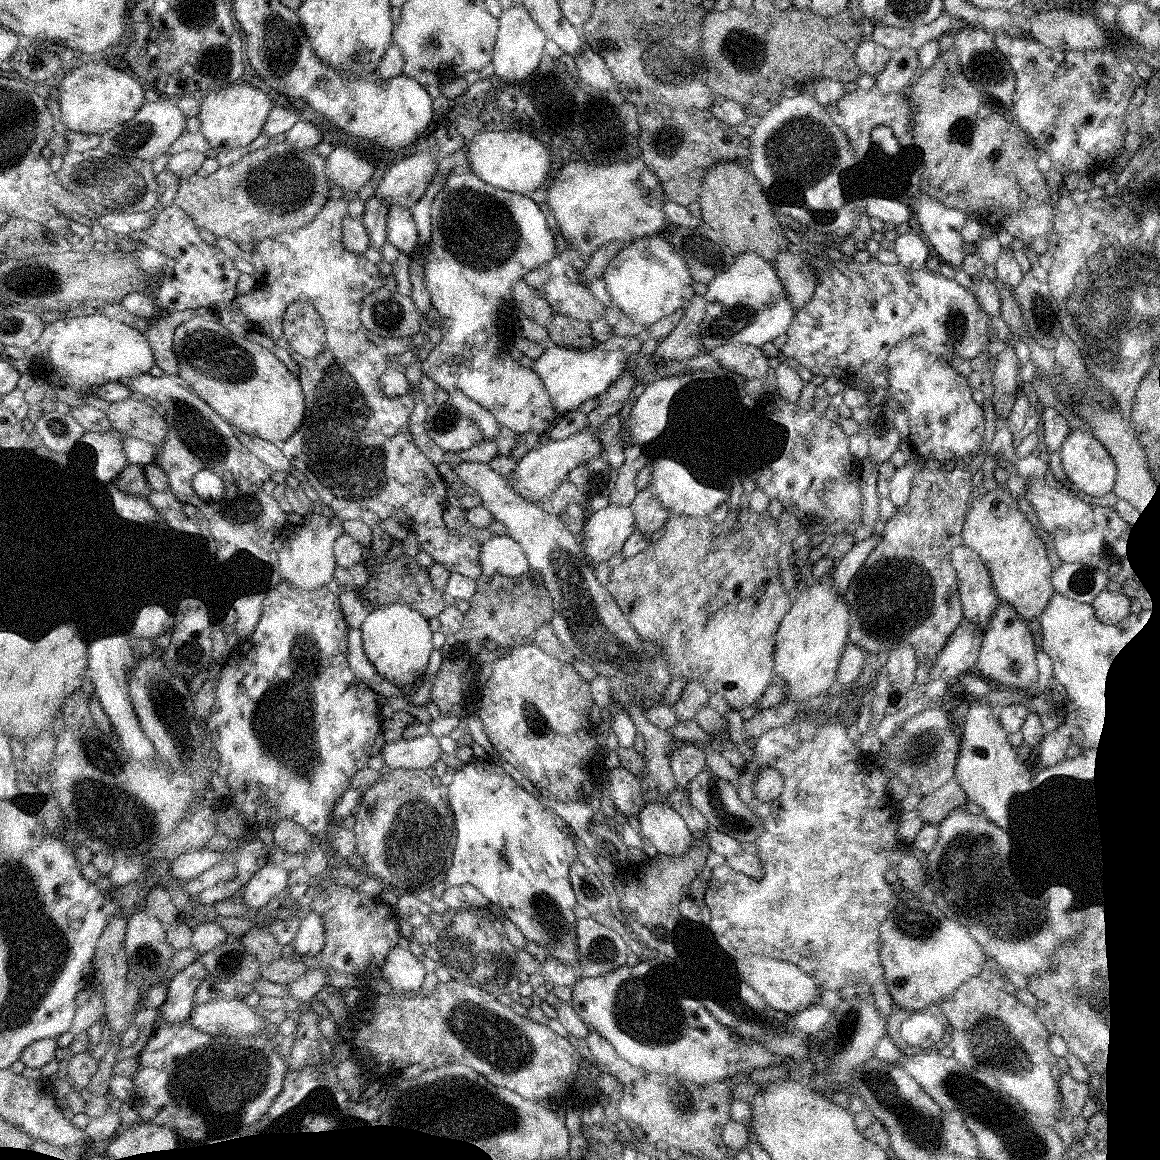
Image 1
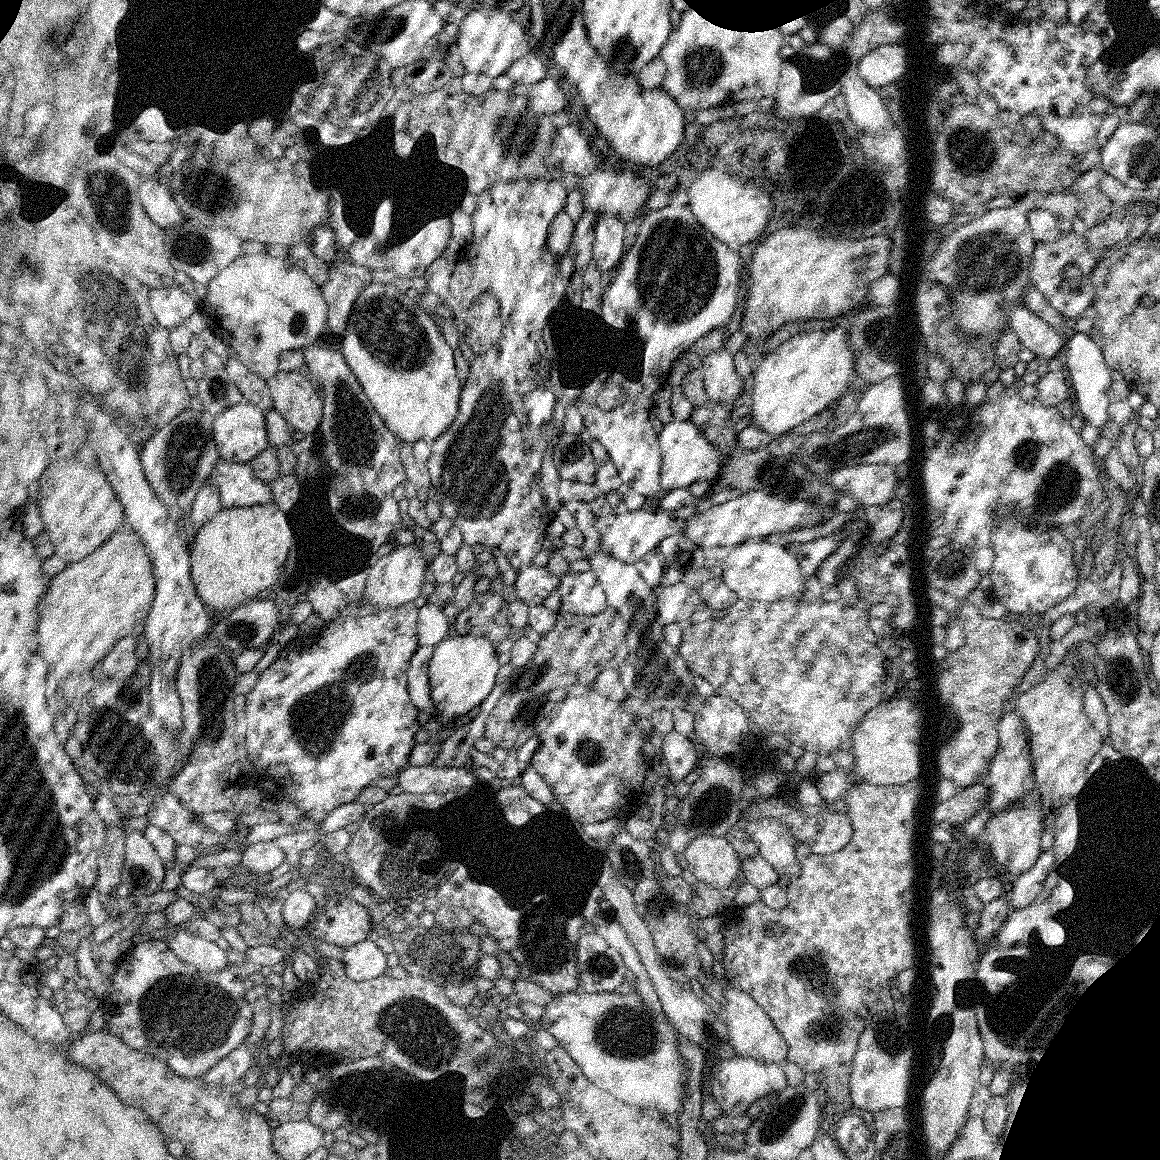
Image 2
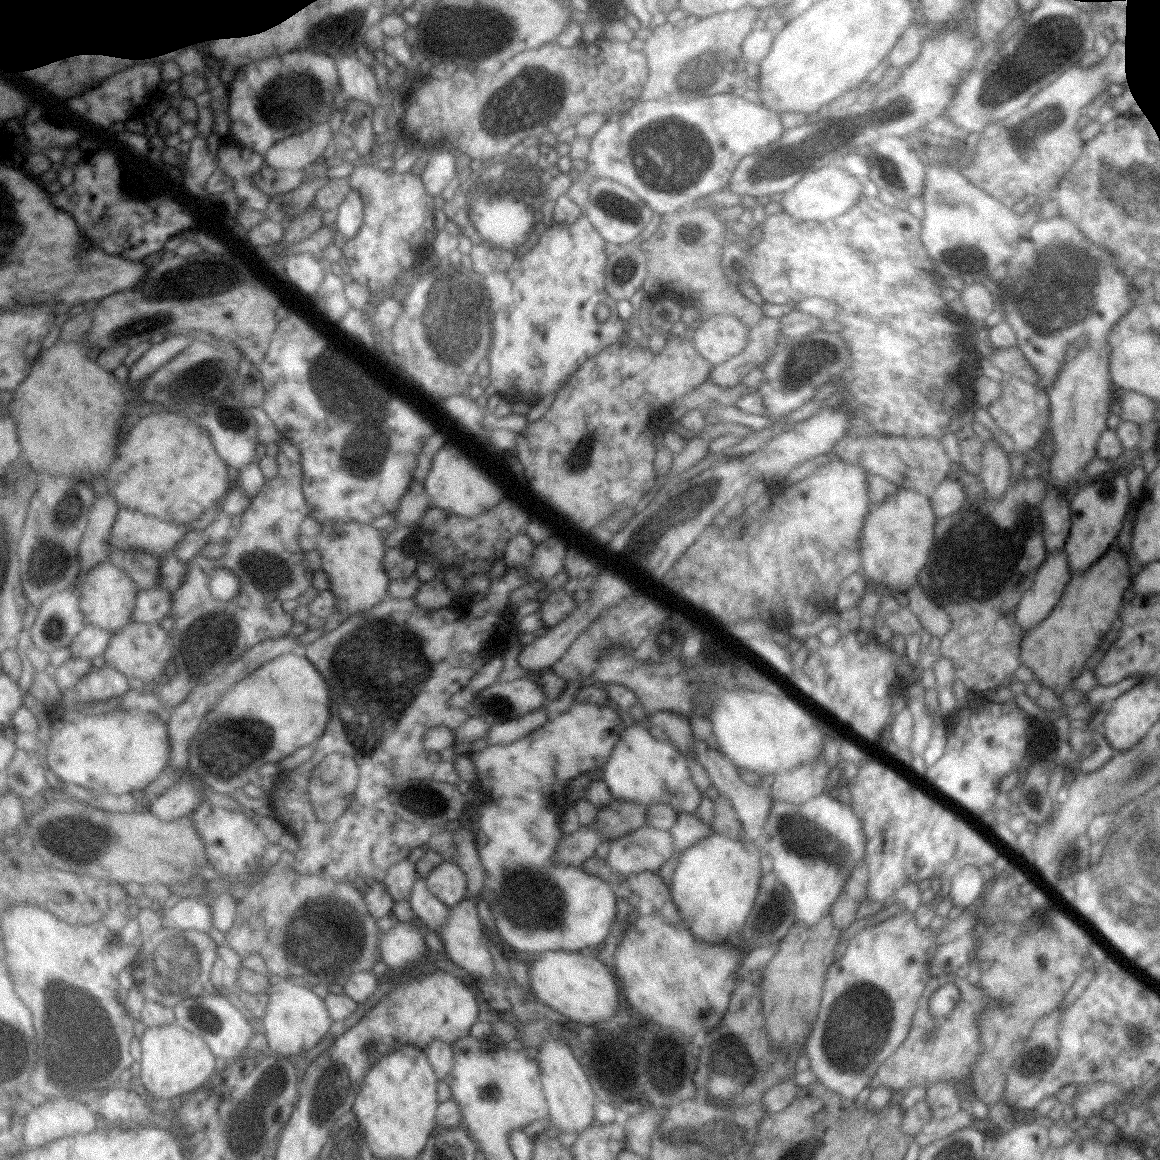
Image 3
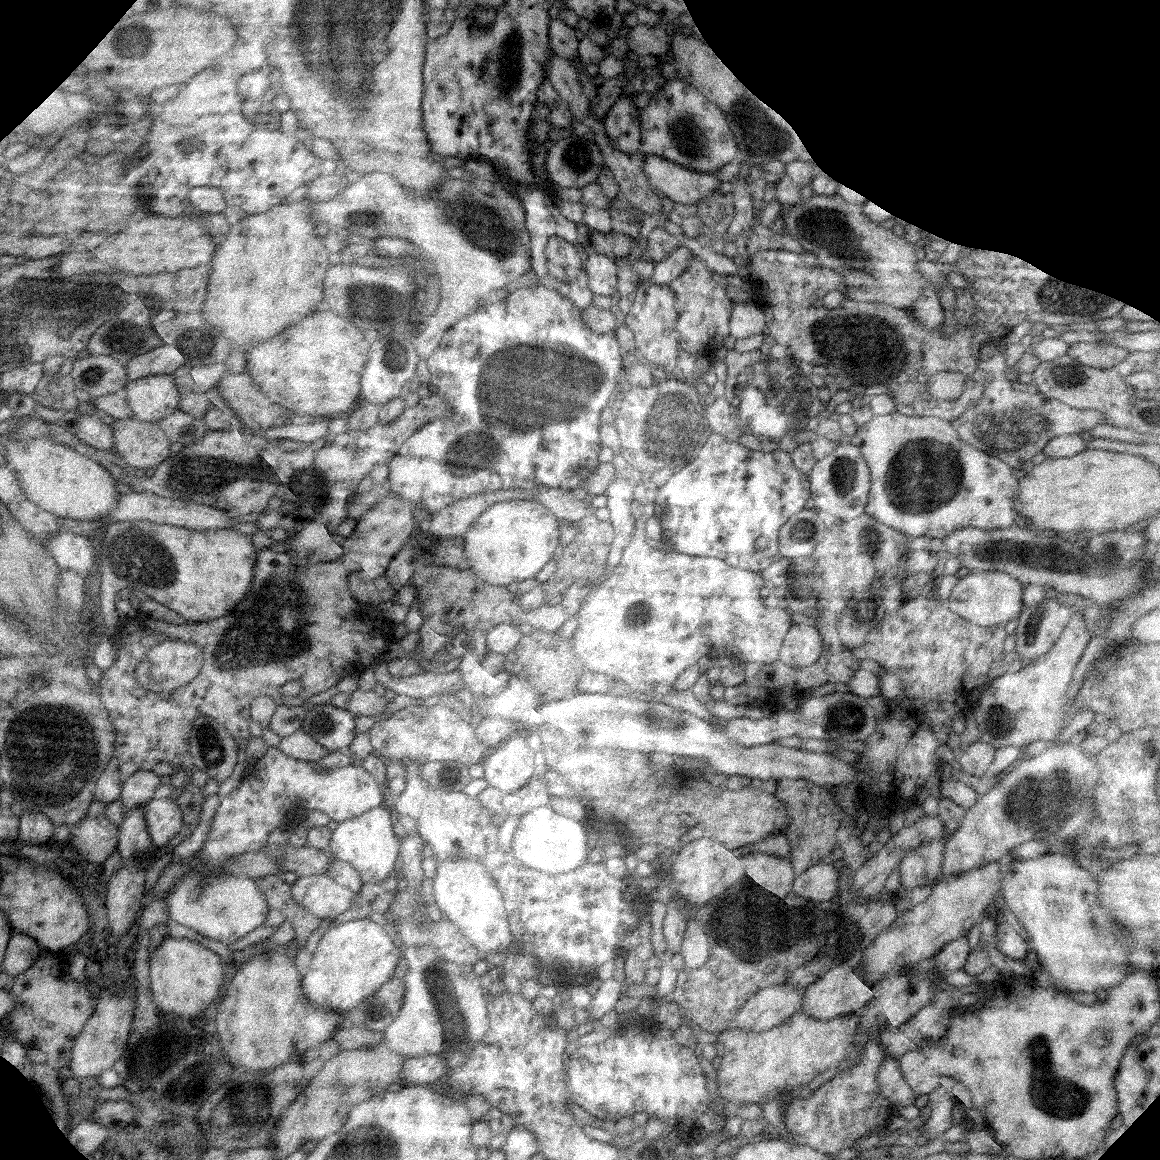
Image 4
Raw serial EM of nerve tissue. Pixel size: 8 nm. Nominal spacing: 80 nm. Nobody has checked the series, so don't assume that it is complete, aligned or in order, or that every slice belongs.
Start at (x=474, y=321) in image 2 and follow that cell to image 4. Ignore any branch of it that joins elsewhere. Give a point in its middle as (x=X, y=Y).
(x=168, y=666)

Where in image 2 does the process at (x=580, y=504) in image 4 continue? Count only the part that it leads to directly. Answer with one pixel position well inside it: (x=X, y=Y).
(x=417, y=685)

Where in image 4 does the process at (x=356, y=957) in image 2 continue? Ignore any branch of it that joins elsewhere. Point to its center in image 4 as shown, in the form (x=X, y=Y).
(x=745, y=320)

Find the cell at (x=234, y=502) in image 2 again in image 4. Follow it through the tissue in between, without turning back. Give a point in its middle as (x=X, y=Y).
(x=257, y=413)

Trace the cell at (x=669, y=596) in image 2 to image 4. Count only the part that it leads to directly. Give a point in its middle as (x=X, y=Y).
(x=508, y=767)

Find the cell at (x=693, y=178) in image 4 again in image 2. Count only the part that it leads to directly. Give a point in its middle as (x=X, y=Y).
(x=202, y=954)

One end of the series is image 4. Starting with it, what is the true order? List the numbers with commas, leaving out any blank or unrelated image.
4, 3, 1, 2

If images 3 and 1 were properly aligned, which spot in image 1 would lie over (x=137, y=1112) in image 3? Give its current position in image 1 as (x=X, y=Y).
(x=62, y=58)

